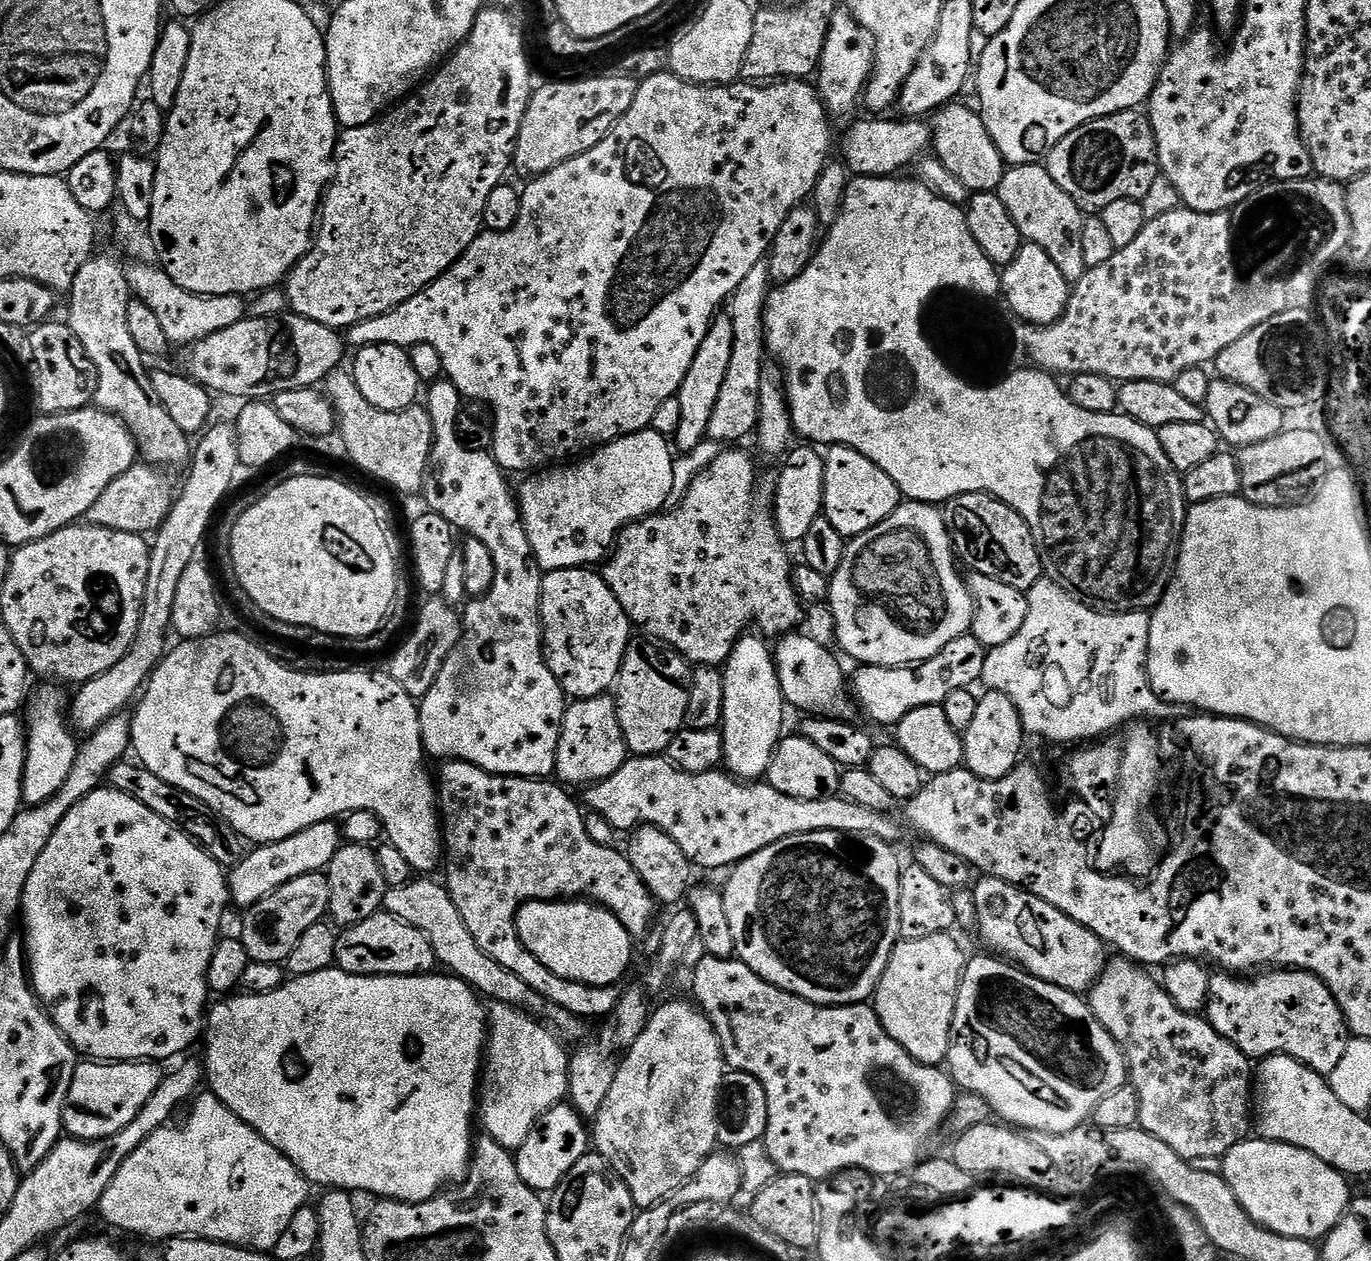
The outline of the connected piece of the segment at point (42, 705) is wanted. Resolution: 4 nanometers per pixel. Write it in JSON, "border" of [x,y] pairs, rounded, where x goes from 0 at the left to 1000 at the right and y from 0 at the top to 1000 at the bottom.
{"border":[[[32,541],[30,542],[32,543],[27,549],[26,546],[23,550],[19,558],[20,594],[18,602],[16,630],[18,630],[17,637],[20,639],[34,636],[36,633],[39,633],[39,630],[42,630],[42,626],[45,626],[45,620],[48,620],[48,617],[54,607],[54,601],[57,592],[56,581],[51,573],[51,549],[50,552],[49,549],[50,546],[44,541]]]}

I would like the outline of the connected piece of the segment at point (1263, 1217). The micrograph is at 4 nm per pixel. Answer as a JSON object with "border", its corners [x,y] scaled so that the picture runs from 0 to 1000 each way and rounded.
{"border":[[[911,902],[903,909],[898,910],[891,918],[891,932],[894,937],[900,944],[903,953],[921,974],[929,975],[929,979],[935,979],[941,982],[962,984],[972,976],[972,973],[977,968],[985,957],[983,948],[984,933],[973,925],[964,921],[964,918],[958,914],[950,912],[947,909],[934,907],[931,904]]]}

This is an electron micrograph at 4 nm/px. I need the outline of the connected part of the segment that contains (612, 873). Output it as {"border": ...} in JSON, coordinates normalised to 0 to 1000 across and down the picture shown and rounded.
{"border":[[[328,603],[320,607],[321,608],[321,615],[319,612],[319,641],[322,645],[322,688],[323,691],[327,691],[327,698],[325,697],[325,703],[327,708],[328,709],[328,712],[331,715],[331,718],[334,718],[334,725],[337,728],[337,731],[340,731],[340,738],[343,738],[343,741],[346,741],[346,747],[349,747],[349,750],[352,750],[352,753],[354,757],[357,757],[357,760],[360,760],[363,762],[367,768],[369,769],[372,769],[375,772],[378,772],[378,776],[381,776],[381,779],[384,779],[387,782],[389,787],[393,787],[395,790],[397,791],[398,794],[402,795],[403,796],[408,796],[411,799],[414,803],[417,803],[419,806],[422,806],[424,807],[428,807],[428,806],[438,806],[437,807],[443,807],[445,803],[446,803],[449,800],[449,796],[452,794],[454,787],[451,783],[447,782],[446,784],[437,784],[436,782],[427,782],[427,780],[422,780],[422,779],[419,779],[418,777],[414,777],[413,776],[407,776],[407,772],[404,772],[401,769],[398,769],[398,766],[395,766],[395,763],[392,763],[392,760],[389,760],[389,757],[387,757],[387,753],[384,753],[384,750],[381,750],[381,747],[378,744],[378,738],[376,737],[376,726],[378,725],[378,722],[381,717],[384,717],[386,714],[407,714],[407,713],[413,713],[413,714],[419,714],[421,712],[425,712],[427,714],[432,715],[433,717],[438,717],[442,722],[445,722],[447,725],[451,728],[451,731],[454,731],[454,734],[457,734],[457,738],[462,744],[469,744],[472,741],[474,734],[479,729],[478,726],[478,719],[480,719],[480,715],[478,711],[476,710],[476,707],[472,704],[468,699],[468,696],[465,696],[465,693],[462,690],[462,687],[460,684],[457,680],[457,678],[454,675],[449,676],[450,673],[449,672],[443,672],[442,671],[439,671],[436,668],[433,668],[430,665],[430,661],[427,661],[427,652],[426,651],[426,644],[425,643],[424,638],[422,637],[420,638],[420,634],[416,631],[415,626],[414,624],[409,623],[408,621],[402,622],[403,619],[400,617],[386,617],[384,615],[362,615],[359,612],[355,612],[354,611],[352,611],[349,607],[346,607],[345,606],[341,606],[340,604],[337,604],[336,603]]]}

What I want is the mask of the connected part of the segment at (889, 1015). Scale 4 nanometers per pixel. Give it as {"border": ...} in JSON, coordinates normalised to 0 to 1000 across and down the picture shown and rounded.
{"border":[[[688,739],[678,741],[678,744],[657,745],[652,750],[649,763],[639,780],[637,799],[646,820],[671,844],[688,845],[694,828],[697,789],[705,764],[705,757],[696,743]]]}

